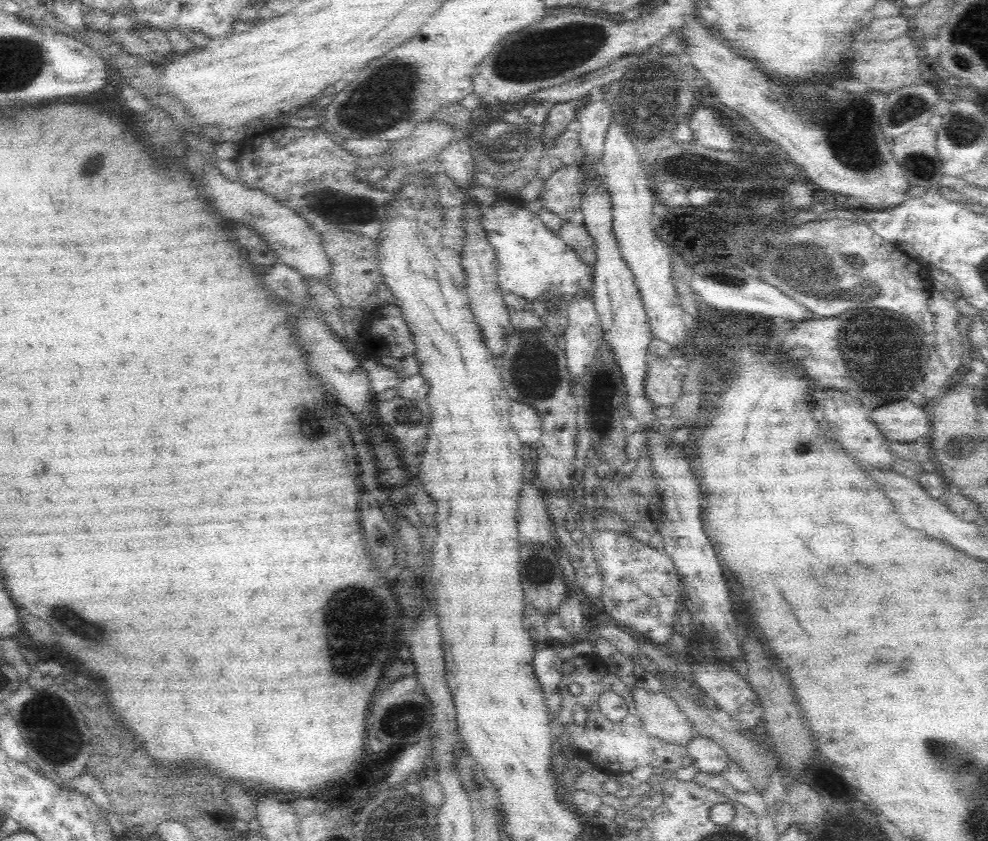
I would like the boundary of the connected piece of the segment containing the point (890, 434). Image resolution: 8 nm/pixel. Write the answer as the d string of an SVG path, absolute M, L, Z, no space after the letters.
M902 400L902 402L890 404L890 406L886 406L886 408L878 408L878 410L872 412L872 420L880 424L880 431L882 434L886 434L888 442L894 440L894 443L914 442L914 440L926 436L926 434L930 432L928 426L931 424L931 422L926 420L926 416L929 416L929 414L926 414L920 406L910 404L908 400Z

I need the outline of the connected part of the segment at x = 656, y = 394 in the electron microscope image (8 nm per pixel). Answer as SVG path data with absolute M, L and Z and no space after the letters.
M648 355L644 391L655 407L672 406L682 394L684 369L674 367L668 359Z

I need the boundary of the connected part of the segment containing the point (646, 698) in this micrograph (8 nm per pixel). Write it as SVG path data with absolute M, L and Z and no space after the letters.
M636 685L632 690L634 709L645 732L652 739L660 739L677 746L688 746L697 732L688 718L664 691L653 694Z

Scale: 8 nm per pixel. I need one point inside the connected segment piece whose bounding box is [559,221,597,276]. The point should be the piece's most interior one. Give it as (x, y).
(575, 236)

